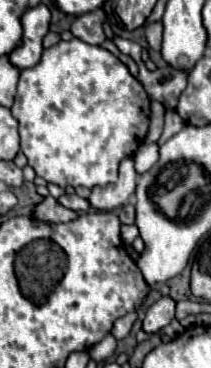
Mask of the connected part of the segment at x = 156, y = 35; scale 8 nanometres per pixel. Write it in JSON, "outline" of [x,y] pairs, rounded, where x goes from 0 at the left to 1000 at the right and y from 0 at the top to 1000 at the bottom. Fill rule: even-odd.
{"outline":[[[720,63],[692,73],[692,111],[711,133],[758,139],[758,122],[768,122],[768,68],[758,63]]]}

